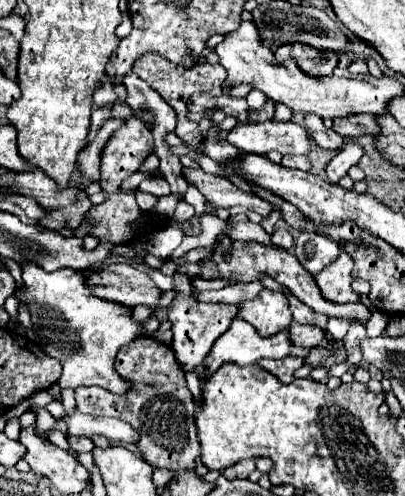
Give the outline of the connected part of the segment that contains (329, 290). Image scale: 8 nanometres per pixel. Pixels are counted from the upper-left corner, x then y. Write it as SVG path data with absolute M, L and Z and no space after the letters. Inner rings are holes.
M340 243L338 259L330 263L326 271L320 271L316 275L316 283L328 301L334 301L334 303L360 302L358 293L350 289L350 283L352 283L350 271L352 271L352 259Z

